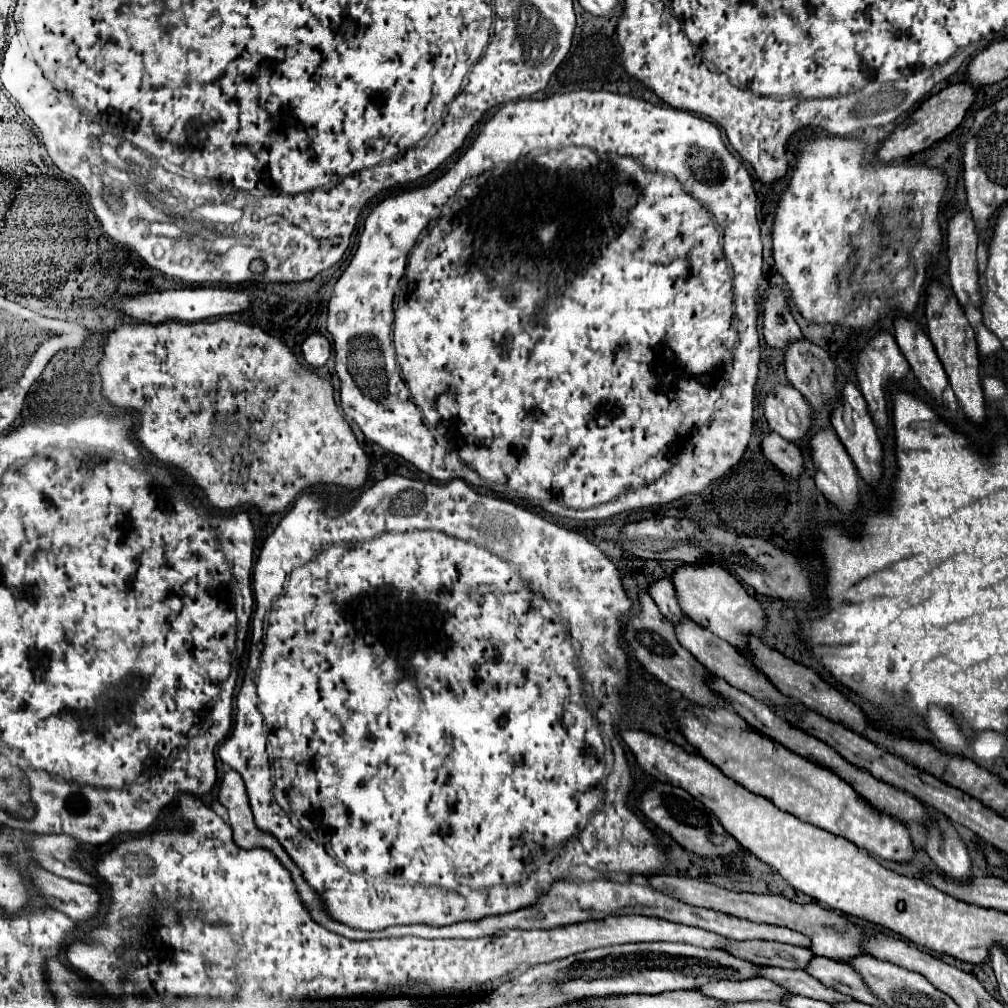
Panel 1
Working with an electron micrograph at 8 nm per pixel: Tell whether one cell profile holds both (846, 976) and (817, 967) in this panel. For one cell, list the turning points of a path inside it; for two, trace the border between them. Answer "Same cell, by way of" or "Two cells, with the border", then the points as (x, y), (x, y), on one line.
Same cell, by way of (832, 973)

